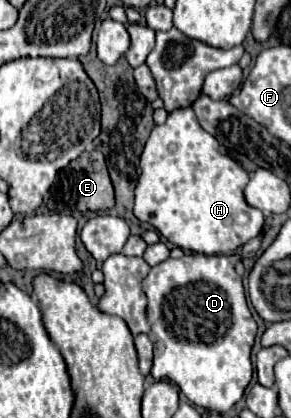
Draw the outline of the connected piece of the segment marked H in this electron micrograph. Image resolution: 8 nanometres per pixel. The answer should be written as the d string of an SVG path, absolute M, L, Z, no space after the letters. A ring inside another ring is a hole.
M191 108L173 110L165 124L155 126L141 154L141 176L135 188L133 214L139 222L151 224L171 244L197 254L229 254L255 238L265 222L261 210L249 206L243 198L243 188L249 182L247 172L229 156L221 154L219 142L205 132Z

